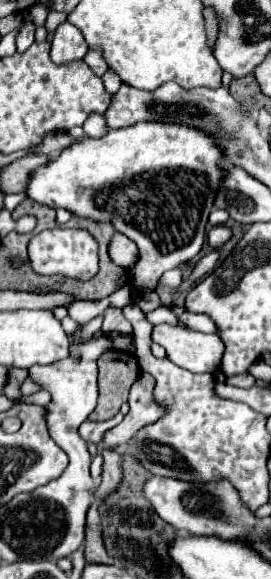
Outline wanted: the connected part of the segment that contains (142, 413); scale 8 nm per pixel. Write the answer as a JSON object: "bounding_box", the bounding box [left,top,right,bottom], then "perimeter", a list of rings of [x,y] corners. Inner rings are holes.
{"bounding_box":[102,371,162,447],"perimeter":[[[146,371],[140,373],[130,389],[130,411],[120,425],[106,433],[102,447],[120,447],[128,443],[134,433],[138,433],[146,423],[154,423],[162,417],[162,407],[154,403],[154,377]]]}

